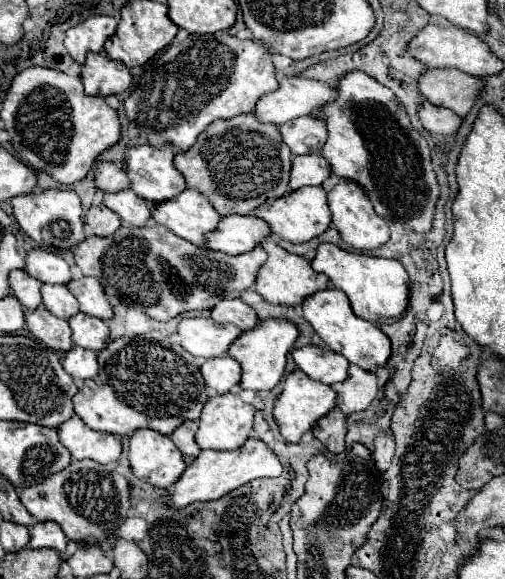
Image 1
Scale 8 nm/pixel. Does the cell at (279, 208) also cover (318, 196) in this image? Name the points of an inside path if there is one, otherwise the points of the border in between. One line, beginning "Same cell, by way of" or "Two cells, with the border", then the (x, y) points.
Same cell, by way of (296, 204)

